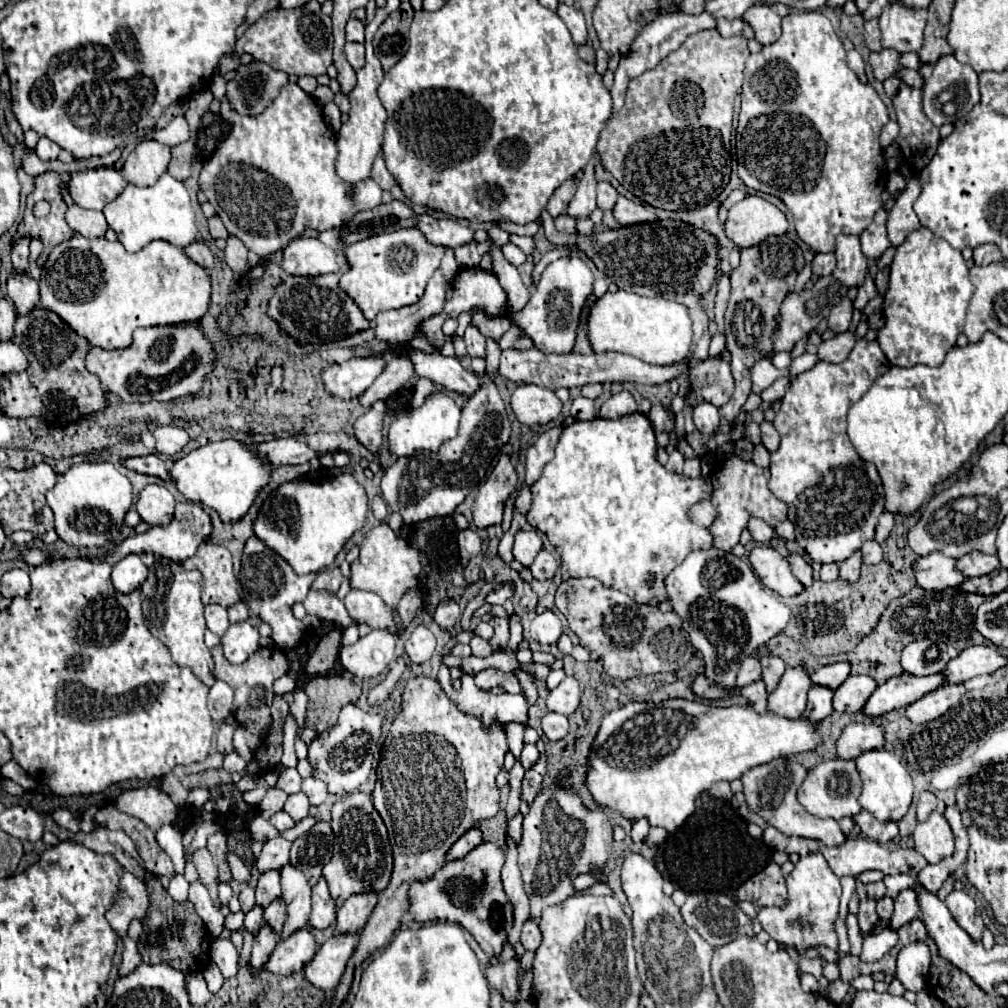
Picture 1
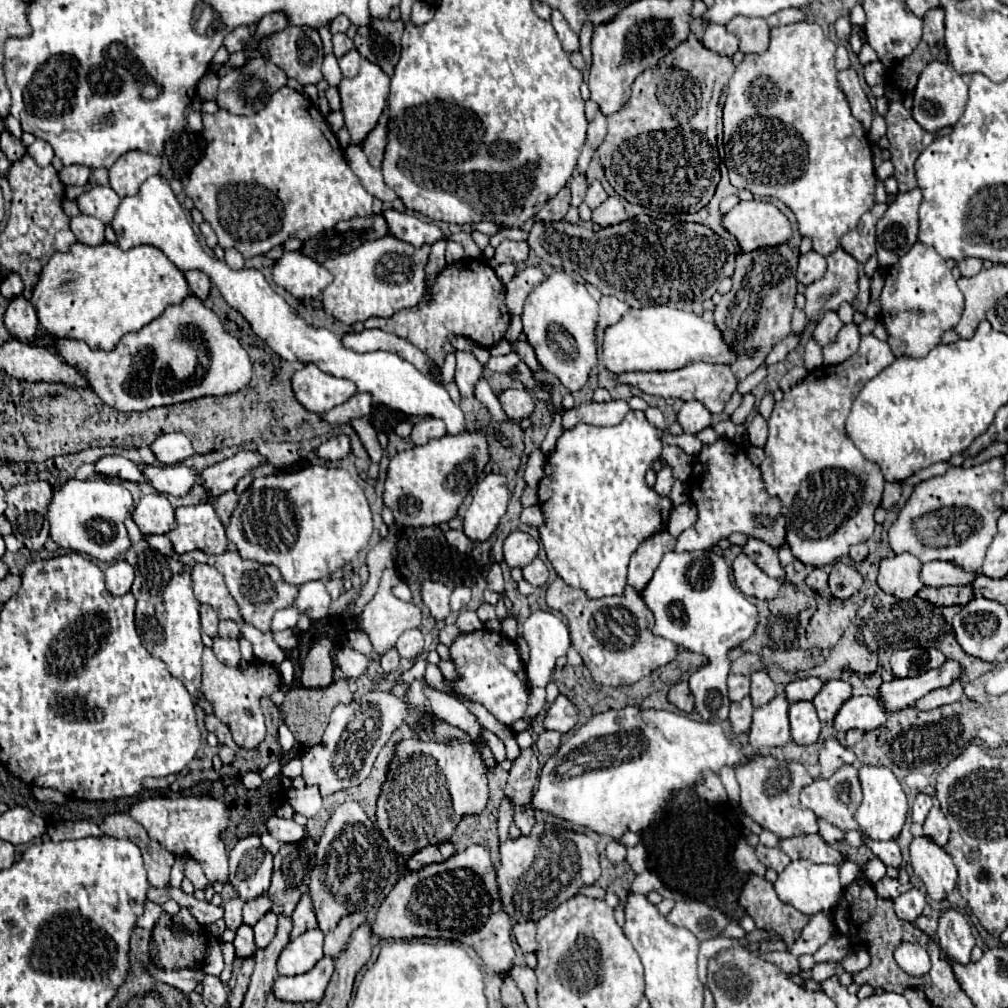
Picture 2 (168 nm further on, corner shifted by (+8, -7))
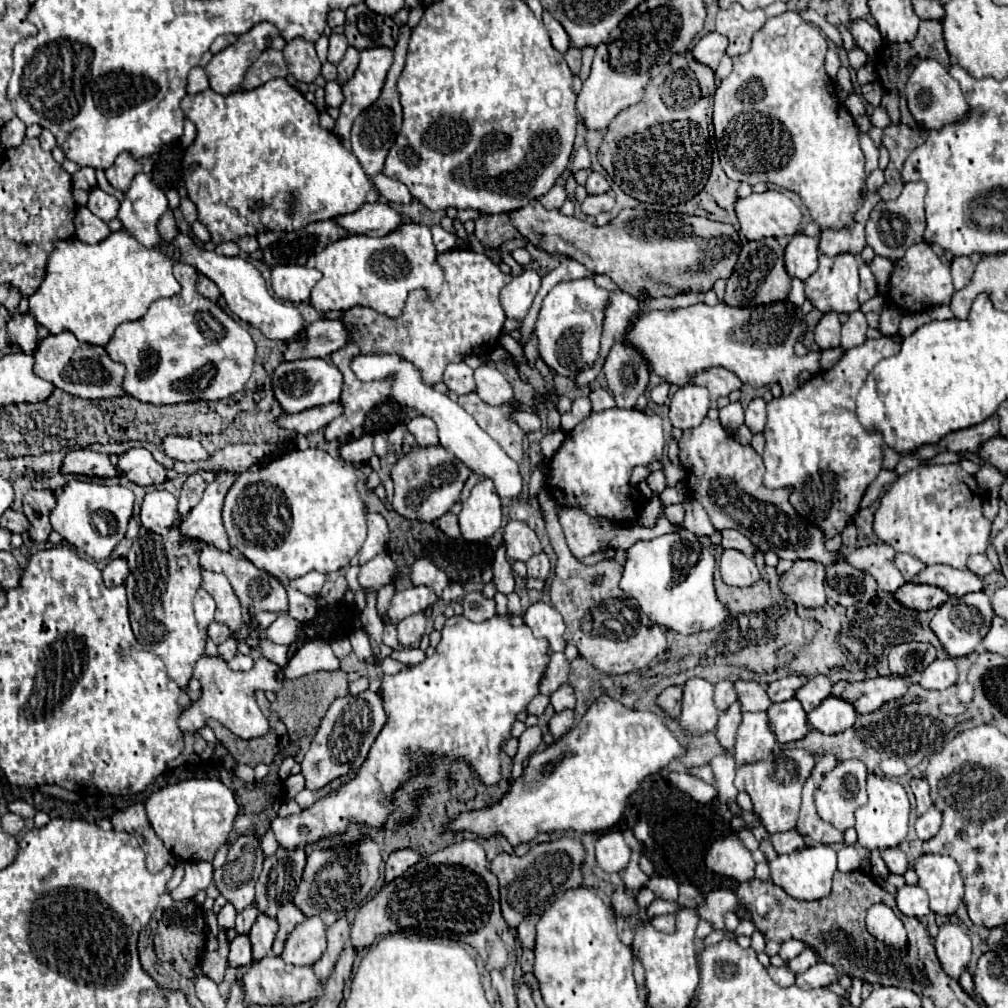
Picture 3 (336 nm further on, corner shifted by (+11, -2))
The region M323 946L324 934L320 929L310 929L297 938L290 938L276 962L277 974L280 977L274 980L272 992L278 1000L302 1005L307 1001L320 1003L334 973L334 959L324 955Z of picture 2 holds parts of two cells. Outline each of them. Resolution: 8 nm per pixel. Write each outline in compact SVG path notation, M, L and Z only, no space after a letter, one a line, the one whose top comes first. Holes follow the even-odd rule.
M310 929L297 938L290 938L276 962L279 976L307 973L324 956L324 934L320 929Z
M324 955L312 969L300 975L280 976L274 980L273 994L284 1002L320 1003L334 973L334 959Z

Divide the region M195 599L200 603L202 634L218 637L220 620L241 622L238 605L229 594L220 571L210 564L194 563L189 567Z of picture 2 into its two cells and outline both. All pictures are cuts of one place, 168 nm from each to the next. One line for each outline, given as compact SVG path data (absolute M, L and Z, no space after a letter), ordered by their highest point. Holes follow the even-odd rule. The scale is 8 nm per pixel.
M194 563L189 570L197 602L213 607L219 620L241 622L238 605L229 594L221 572L212 565L203 563Z
M200 604L200 624L202 634L211 638L218 637L219 617L217 612L210 605Z

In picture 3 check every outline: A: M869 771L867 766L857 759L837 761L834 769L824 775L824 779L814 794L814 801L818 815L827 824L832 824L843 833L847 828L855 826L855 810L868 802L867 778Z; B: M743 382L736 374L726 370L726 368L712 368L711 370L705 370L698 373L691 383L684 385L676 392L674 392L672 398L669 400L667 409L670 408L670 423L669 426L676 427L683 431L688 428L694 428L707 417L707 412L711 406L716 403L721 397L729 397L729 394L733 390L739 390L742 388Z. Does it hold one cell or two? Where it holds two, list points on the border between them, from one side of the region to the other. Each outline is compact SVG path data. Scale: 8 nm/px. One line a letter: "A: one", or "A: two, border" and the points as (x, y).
A: one
B: two, border (690, 383), (703, 385), (708, 391), (710, 401), (713, 404)

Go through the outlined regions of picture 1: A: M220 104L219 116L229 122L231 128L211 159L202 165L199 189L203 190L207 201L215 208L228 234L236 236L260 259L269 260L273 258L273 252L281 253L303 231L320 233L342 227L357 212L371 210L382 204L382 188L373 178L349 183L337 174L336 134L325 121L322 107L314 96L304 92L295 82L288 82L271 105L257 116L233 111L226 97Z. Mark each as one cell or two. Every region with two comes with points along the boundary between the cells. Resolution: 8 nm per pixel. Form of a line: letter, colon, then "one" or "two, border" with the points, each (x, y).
A: one

